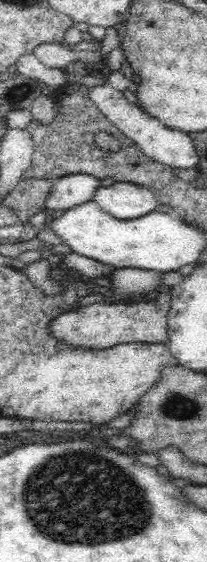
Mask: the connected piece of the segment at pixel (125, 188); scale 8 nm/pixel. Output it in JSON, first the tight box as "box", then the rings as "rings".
{"box":[91,181,157,221],"rings":[[[119,181],[97,186],[91,200],[117,219],[127,221],[157,209],[157,198],[147,187]]]}

